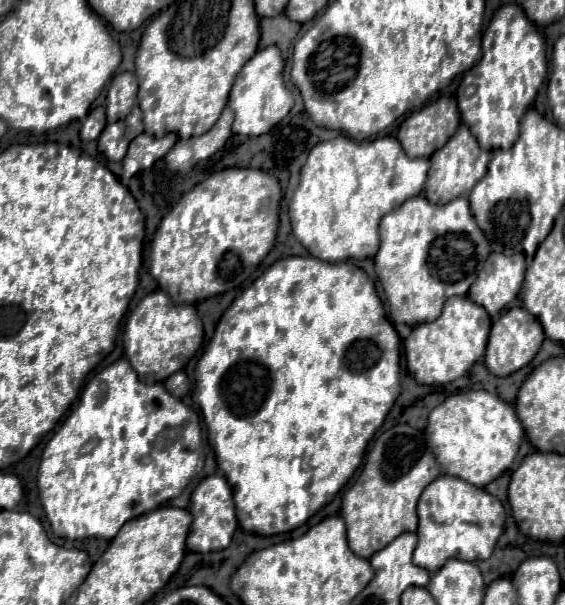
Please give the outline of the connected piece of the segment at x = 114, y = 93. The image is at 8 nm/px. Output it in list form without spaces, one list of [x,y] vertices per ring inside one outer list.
[[[122,72],[112,78],[106,92],[106,120],[107,123],[124,120],[132,106],[136,104],[138,82],[132,72]]]

